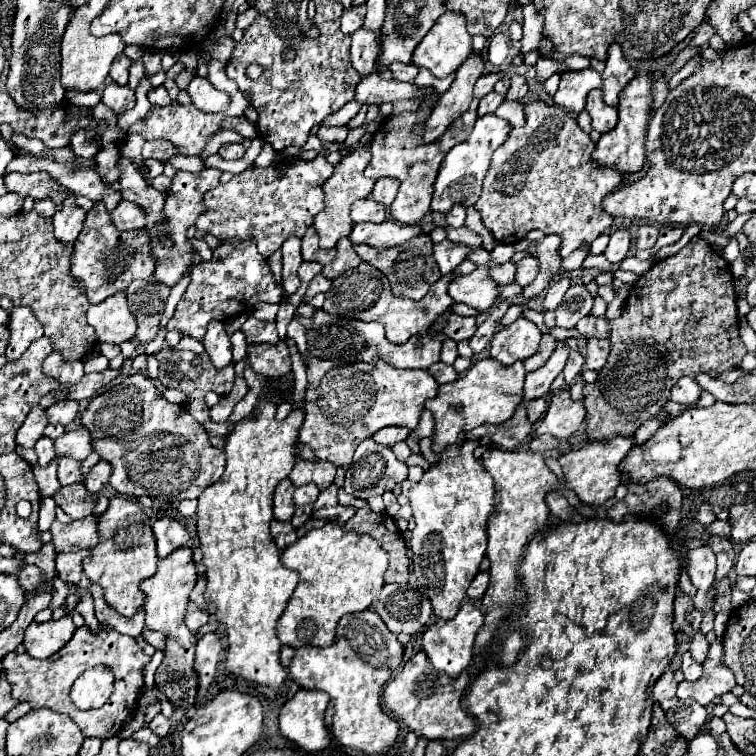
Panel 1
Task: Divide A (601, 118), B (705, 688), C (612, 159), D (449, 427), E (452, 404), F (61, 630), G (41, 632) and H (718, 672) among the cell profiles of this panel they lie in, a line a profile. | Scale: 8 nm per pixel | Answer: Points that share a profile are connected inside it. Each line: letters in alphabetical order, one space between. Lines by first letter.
A
B H
C
D E
F G

